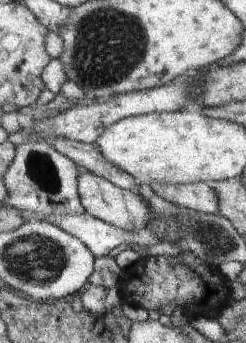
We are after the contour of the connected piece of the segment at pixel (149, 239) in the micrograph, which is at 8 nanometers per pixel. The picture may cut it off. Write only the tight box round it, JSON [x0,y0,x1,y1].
[42,214,160,258]

